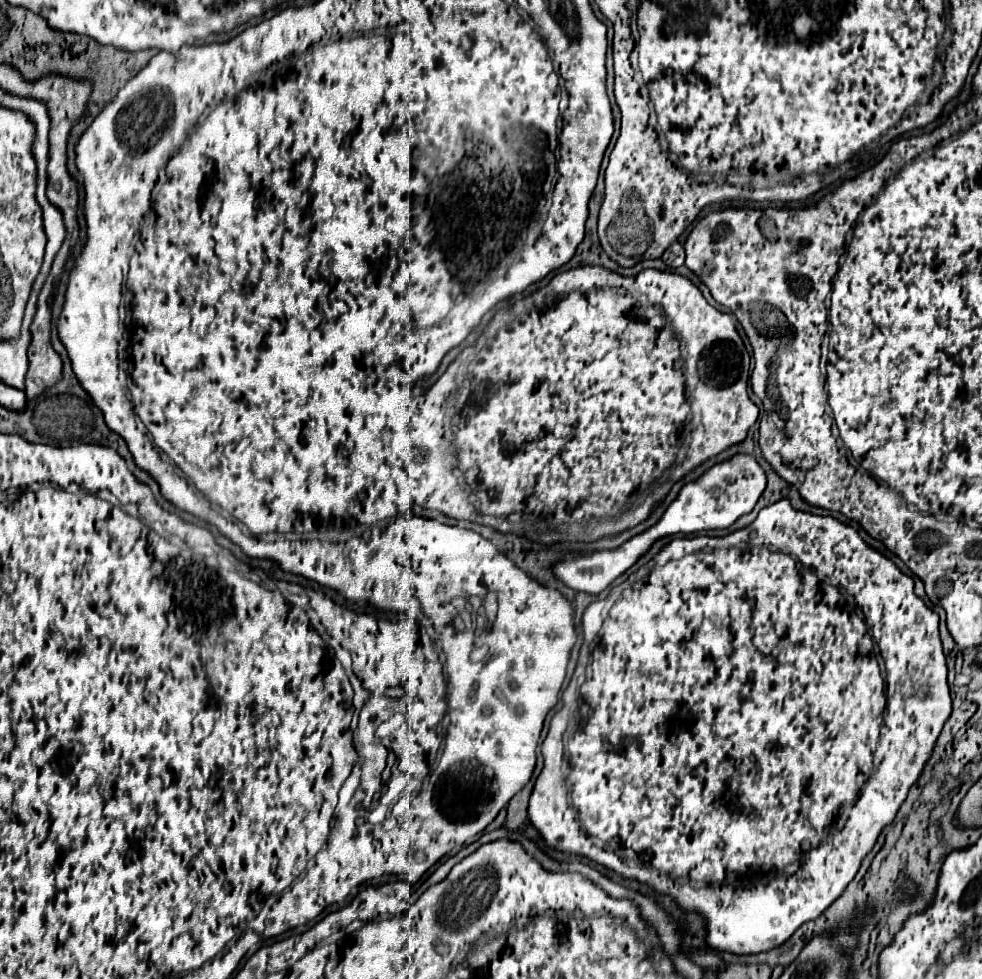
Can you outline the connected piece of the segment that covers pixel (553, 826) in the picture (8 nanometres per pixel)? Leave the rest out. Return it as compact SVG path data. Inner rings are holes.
M783 498L783 500L775 502L775 504L771 504L771 506L765 506L765 508L759 512L759 516L755 518L755 522L753 522L751 526L741 528L741 530L737 530L737 532L731 532L731 534L727 534L727 536L723 536L723 538L707 538L707 536L703 536L703 538L691 538L691 540L685 540L685 538L674 539L669 546L665 546L665 548L657 554L657 558L655 558L653 562L649 562L647 565L641 567L637 573L639 573L640 576L635 576L635 584L631 583L631 588L628 588L630 583L629 579L627 579L621 586L613 588L605 600L593 602L593 604L585 610L585 614L583 614L583 634L585 634L585 642L587 642L587 644L595 642L595 638L597 638L601 626L603 626L603 636L601 636L599 644L591 650L591 662L589 662L589 666L587 666L587 676L585 676L585 672L583 672L585 668L577 668L575 674L573 674L573 680L571 680L571 684L569 684L569 690L565 692L565 704L575 704L575 712L577 712L577 708L579 708L577 728L575 728L575 732L573 732L573 736L569 738L569 744L567 744L569 756L565 756L563 734L567 732L567 728L571 726L571 722L575 720L575 716L571 716L571 710L567 710L567 708L565 708L561 714L555 716L555 720L553 720L553 724L551 724L551 730L549 730L549 734L547 734L543 746L541 746L541 752L543 752L543 758L545 758L545 768L543 768L543 772L541 772L539 778L537 778L535 788L533 788L533 794L531 794L531 800L529 800L529 818L531 818L531 824L541 832L541 836L545 838L545 842L547 842L549 846L553 846L553 848L557 848L557 850L561 850L561 852L585 856L585 858L589 858L589 860L601 864L601 866L607 866L607 868L615 870L617 874L621 874L621 876L625 876L625 878L635 878L635 880L639 880L639 882L645 882L645 884L649 884L651 888L663 892L663 894L671 894L683 910L695 910L695 912L703 914L703 916L707 918L707 944L709 944L711 948L715 948L715 950L719 950L719 952L733 952L733 954L759 954L759 952L767 952L767 950L771 950L771 948L781 946L783 942L787 942L787 940L791 938L791 934L793 934L801 924L805 924L805 922L815 920L817 916L821 916L821 914L831 906L831 902L837 900L837 898L843 894L843 890L847 888L847 884L855 878L855 874L857 874L857 870L859 870L859 866L861 866L861 860L863 860L863 858L867 856L867 852L873 848L873 844L875 844L875 840L877 840L877 836L879 836L883 824L887 826L887 824L893 822L893 818L895 818L899 806L903 804L903 800L905 800L909 788L911 788L913 782L919 778L919 774L921 774L925 762L929 760L929 756L931 756L931 752L933 752L933 744L935 744L935 740L937 740L937 736L939 736L939 732L941 732L945 720L947 720L949 714L951 714L951 696L949 696L949 686L947 686L947 666L945 666L945 654L943 654L943 648L941 648L939 628L937 628L937 626L939 626L939 616L937 616L935 612L931 612L931 610L923 604L923 600L919 600L919 598L913 594L913 580L911 580L909 576L901 574L901 570L899 570L891 560L887 560L885 556L881 556L881 554L875 552L873 548L869 548L869 546L861 540L861 536L857 534L857 530L855 530L853 526L847 526L847 524L843 524L843 522L831 518L831 516L813 516L813 514L797 512L797 510L791 508L791 504L789 504L787 498ZM843 592L849 594L849 596L853 596L853 598L857 598L857 606L863 610L865 620L867 620L867 626L869 626L869 630L871 630L871 634L873 634L873 638L875 638L875 642L877 642L877 652L879 652L879 656L883 658L883 664L885 664L885 680L887 680L887 708L885 708L885 716L883 716L883 698L881 698L881 672L879 672L879 664L877 664L877 660L875 660L873 638L869 638L871 634L867 632L867 626L857 618L857 614L855 614L855 612L849 612L849 608L847 608L847 604L845 604Z

